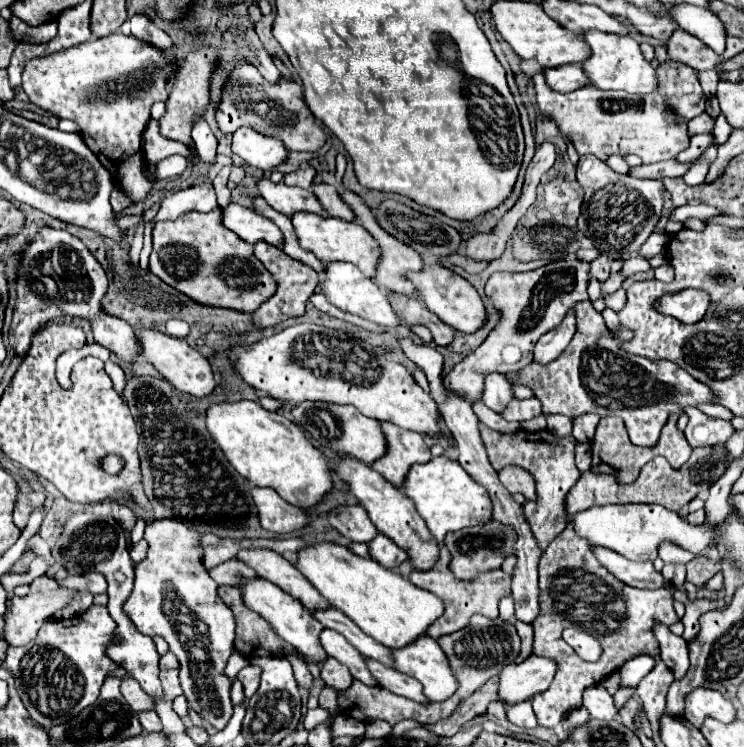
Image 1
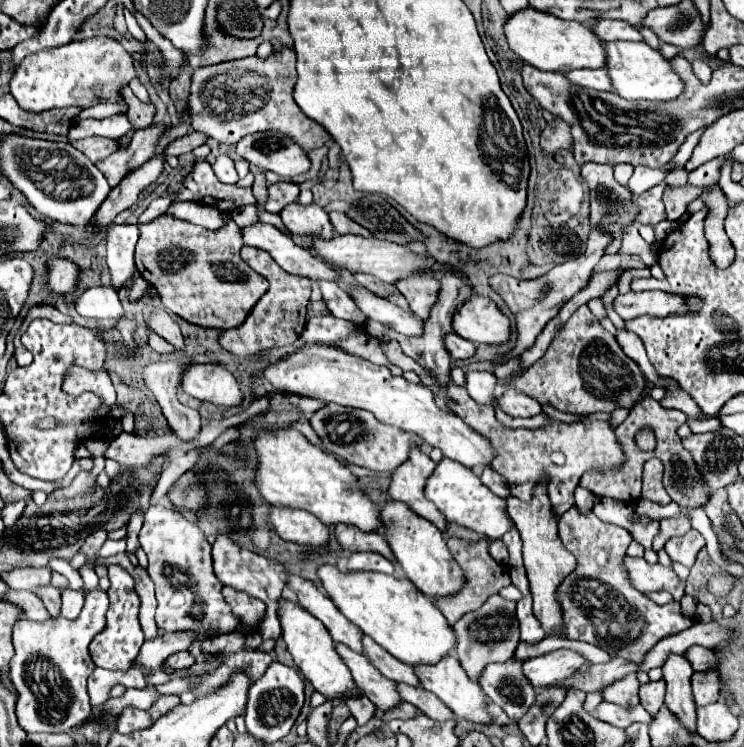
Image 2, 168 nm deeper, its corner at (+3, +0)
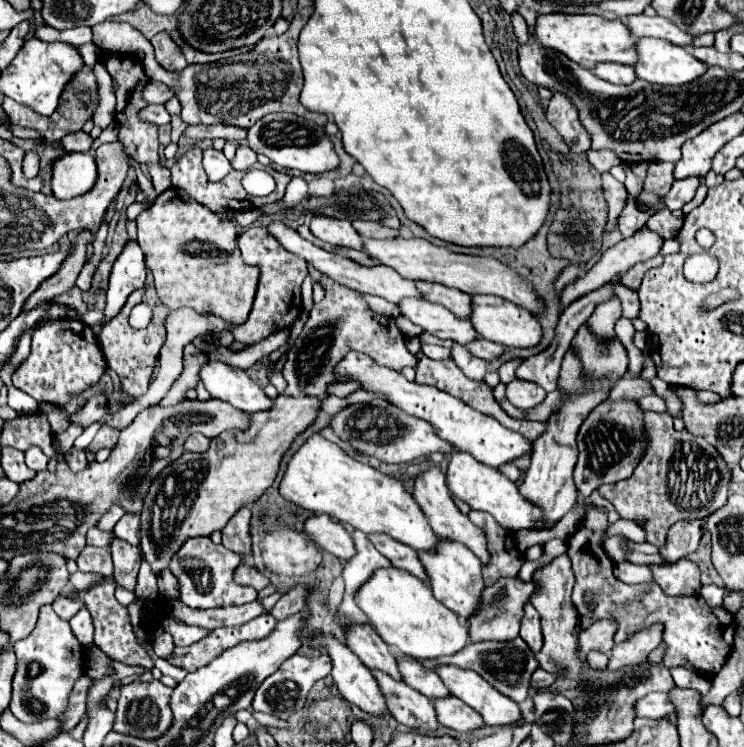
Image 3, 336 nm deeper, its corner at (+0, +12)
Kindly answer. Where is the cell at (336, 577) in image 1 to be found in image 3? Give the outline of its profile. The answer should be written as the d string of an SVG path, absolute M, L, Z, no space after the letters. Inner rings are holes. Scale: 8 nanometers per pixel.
M382 568L372 580L358 590L356 602L362 612L370 618L378 636L396 652L412 658L438 658L460 652L468 640L468 628L460 624L458 616L448 610L442 602L432 596L430 586L426 586L416 576L398 570Z

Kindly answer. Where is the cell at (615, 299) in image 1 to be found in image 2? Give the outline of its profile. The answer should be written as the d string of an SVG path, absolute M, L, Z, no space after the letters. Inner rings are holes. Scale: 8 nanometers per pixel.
M661 290L649 292L627 292L615 298L615 312L623 318L637 318L643 314L649 316L671 316L671 314L685 314L685 312L699 312L703 300L699 296L681 296L681 294L667 294Z

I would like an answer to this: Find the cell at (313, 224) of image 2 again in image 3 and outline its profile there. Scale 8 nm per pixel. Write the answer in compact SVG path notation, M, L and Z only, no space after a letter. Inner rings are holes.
M312 216L310 230L314 236L318 236L324 242L330 242L332 246L346 246L364 252L364 238L354 230L350 220Z

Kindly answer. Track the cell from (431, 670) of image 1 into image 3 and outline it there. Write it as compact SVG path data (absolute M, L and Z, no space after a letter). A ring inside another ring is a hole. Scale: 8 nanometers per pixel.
M440 666L436 672L446 688L474 708L488 726L508 726L520 722L522 714L518 704L484 682L484 678L480 678L476 672L456 666Z

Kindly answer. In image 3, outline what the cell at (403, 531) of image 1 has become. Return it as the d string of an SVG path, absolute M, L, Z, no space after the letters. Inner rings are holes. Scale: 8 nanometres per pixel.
M440 540L438 550L440 552L420 552L420 560L422 560L422 564L424 564L424 568L426 568L428 576L430 576L432 592L434 592L436 600L440 600L452 612L456 612L460 622L468 626L468 620L480 610L482 590L486 588L484 580L482 580L482 564L460 542Z

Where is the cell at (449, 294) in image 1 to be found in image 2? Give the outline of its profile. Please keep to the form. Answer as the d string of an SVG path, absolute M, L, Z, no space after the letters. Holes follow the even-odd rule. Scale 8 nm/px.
M471 294L453 314L453 330L475 344L501 344L509 336L509 320L493 300Z

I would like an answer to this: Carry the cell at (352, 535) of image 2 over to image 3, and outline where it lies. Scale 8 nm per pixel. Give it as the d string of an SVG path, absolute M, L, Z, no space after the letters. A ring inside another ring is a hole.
M370 534L368 538L376 546L376 550L380 550L380 554L384 554L392 562L394 568L406 570L412 576L420 578L422 582L428 582L428 574L420 562L416 550L408 548L406 544L398 544L396 540L392 540L390 536L384 536L384 534Z

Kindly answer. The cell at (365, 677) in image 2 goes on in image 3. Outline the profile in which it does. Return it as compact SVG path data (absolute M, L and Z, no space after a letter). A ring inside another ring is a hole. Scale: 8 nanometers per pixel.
M372 670L372 674L378 680L382 694L386 696L390 714L400 724L406 724L410 728L420 728L420 730L436 730L440 726L430 698L422 696L420 692L410 688L406 682L398 682L390 678L384 672Z

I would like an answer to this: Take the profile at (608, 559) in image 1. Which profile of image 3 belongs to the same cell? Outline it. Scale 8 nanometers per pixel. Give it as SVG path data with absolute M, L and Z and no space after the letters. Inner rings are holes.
M680 558L676 564L652 566L654 582L668 596L690 596L700 590L700 568L688 558Z

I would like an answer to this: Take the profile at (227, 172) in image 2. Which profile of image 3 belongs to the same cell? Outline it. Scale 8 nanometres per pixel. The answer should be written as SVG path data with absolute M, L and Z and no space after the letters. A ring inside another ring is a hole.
M206 148L204 150L204 170L208 174L208 178L212 182L218 182L222 180L232 168L230 168L230 162L228 158L224 156L224 152L218 152L214 148Z

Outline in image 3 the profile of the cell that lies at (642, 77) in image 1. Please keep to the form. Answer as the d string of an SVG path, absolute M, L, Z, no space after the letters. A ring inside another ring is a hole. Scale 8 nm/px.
M640 38L636 44L636 74L642 80L662 86L682 86L706 72L706 64L684 48L658 38Z

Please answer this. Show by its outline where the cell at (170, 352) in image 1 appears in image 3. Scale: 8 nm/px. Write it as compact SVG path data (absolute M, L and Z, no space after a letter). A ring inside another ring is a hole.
M208 362L200 370L200 378L206 386L206 390L234 408L246 412L246 414L256 414L262 410L272 408L272 400L264 394L264 390L248 378L244 370L236 370L228 364L222 362Z

